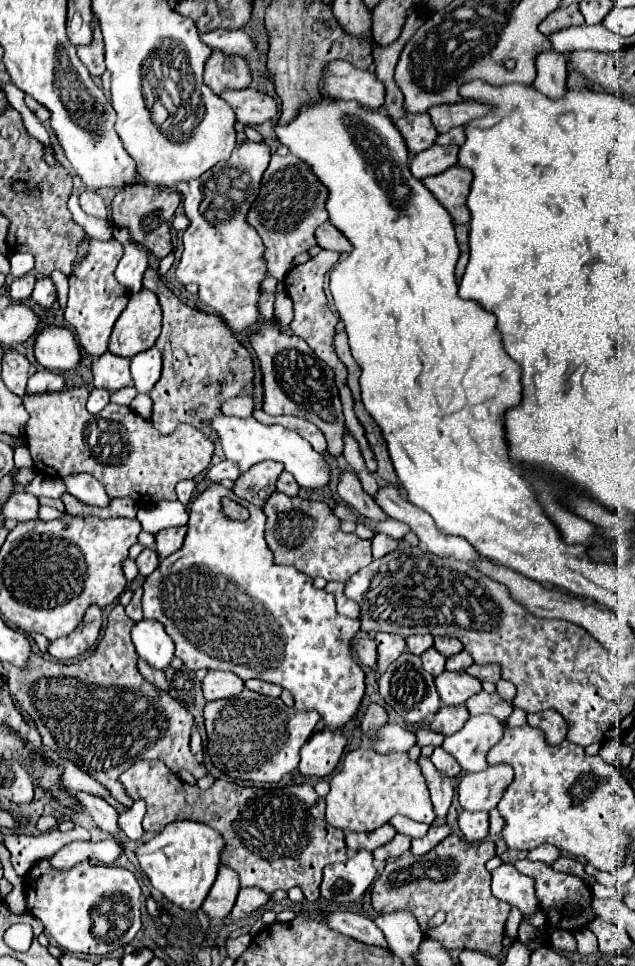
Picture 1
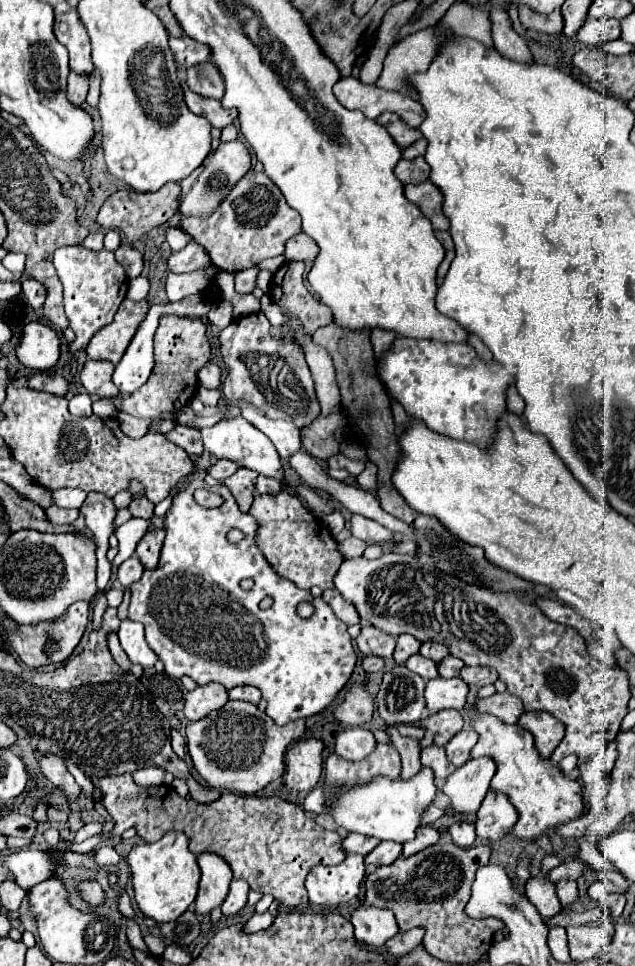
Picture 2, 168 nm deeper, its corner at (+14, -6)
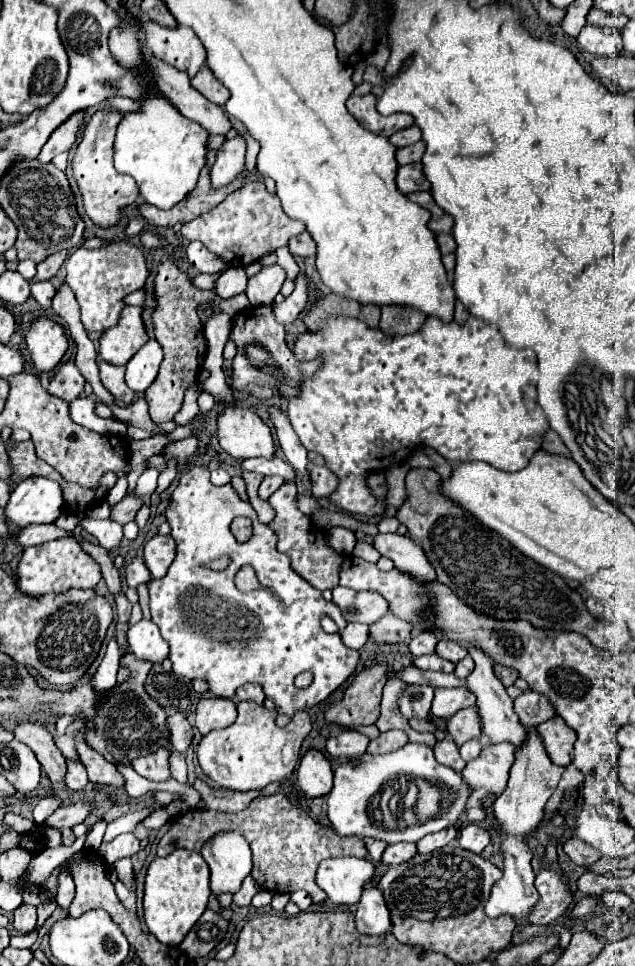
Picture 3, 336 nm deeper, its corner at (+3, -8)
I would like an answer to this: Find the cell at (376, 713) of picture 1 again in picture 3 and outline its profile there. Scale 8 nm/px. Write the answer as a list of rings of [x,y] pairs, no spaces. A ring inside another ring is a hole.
[[[375,664],[373,668],[365,668],[363,672],[355,674],[351,686],[343,694],[343,700],[331,706],[325,712],[325,718],[329,722],[343,724],[349,728],[361,724],[365,726],[375,724],[379,716],[379,702],[385,682],[387,682],[385,664]]]

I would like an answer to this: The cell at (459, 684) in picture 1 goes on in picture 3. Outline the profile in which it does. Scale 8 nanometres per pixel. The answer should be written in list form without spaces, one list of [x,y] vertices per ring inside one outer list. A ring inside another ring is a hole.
[[[437,688],[431,714],[437,718],[449,718],[455,712],[475,704],[475,696],[469,688]]]

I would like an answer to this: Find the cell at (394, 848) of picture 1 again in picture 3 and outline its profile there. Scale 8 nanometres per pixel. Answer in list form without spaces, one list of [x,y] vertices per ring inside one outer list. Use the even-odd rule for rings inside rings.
[[[393,844],[393,846],[387,846],[387,848],[385,848],[381,862],[387,864],[387,866],[397,866],[397,864],[407,862],[407,860],[413,858],[415,854],[417,854],[415,844]]]

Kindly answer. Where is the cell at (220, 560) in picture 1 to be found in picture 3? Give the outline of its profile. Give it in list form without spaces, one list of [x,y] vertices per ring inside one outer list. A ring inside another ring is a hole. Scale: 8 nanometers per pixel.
[[[195,466],[179,478],[179,484],[171,494],[165,516],[171,526],[171,536],[177,542],[177,556],[169,566],[167,574],[159,580],[149,580],[147,588],[151,596],[151,620],[159,626],[161,636],[167,640],[171,648],[169,660],[173,662],[173,672],[177,676],[189,680],[201,678],[209,684],[209,692],[221,698],[231,698],[235,690],[243,684],[259,684],[265,696],[275,702],[275,710],[279,714],[295,716],[297,710],[307,710],[323,702],[357,670],[361,658],[359,650],[347,648],[341,640],[341,632],[327,634],[319,626],[319,618],[323,614],[331,616],[339,630],[347,626],[337,604],[327,602],[317,588],[313,588],[309,582],[297,576],[297,572],[291,570],[289,558],[281,554],[275,546],[275,532],[267,524],[261,524],[257,520],[257,514],[253,512],[251,504],[241,500],[231,484],[213,486],[209,482],[209,472],[205,468]],[[237,516],[247,516],[253,520],[253,534],[245,544],[237,542],[237,538],[229,530],[233,518]],[[221,556],[229,556],[231,560],[225,570],[215,572],[205,566]],[[245,564],[253,566],[259,580],[259,590],[247,594],[239,592],[233,582],[235,574]],[[301,672],[313,674],[313,682],[303,690],[293,684],[295,676]]]

